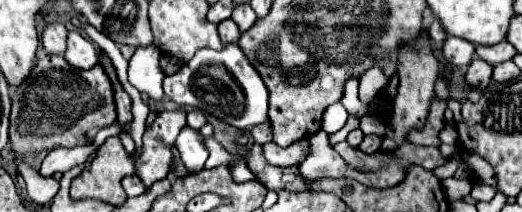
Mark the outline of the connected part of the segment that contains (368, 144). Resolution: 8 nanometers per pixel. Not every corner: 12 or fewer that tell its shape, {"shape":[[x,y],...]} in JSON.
{"shape":[[365,136],[359,150],[375,154],[381,144],[379,136]]}

